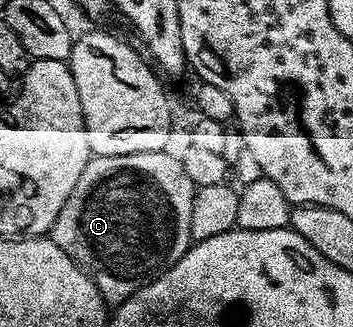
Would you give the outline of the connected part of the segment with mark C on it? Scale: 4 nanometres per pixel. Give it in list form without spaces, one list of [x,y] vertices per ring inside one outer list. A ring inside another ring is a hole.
[[[173,151],[164,152],[141,152],[140,154],[124,154],[123,156],[95,156],[91,155],[88,166],[84,166],[84,174],[80,174],[80,182],[76,182],[76,190],[64,202],[64,210],[56,218],[52,229],[52,239],[68,258],[72,258],[75,264],[90,277],[90,280],[98,288],[102,299],[107,305],[117,306],[128,298],[132,298],[144,286],[148,286],[157,276],[162,276],[176,262],[180,262],[182,255],[190,249],[192,243],[190,238],[190,222],[192,219],[192,202],[194,201],[195,186],[192,178],[188,178],[188,173],[184,171],[181,159],[177,155],[173,156]]]

